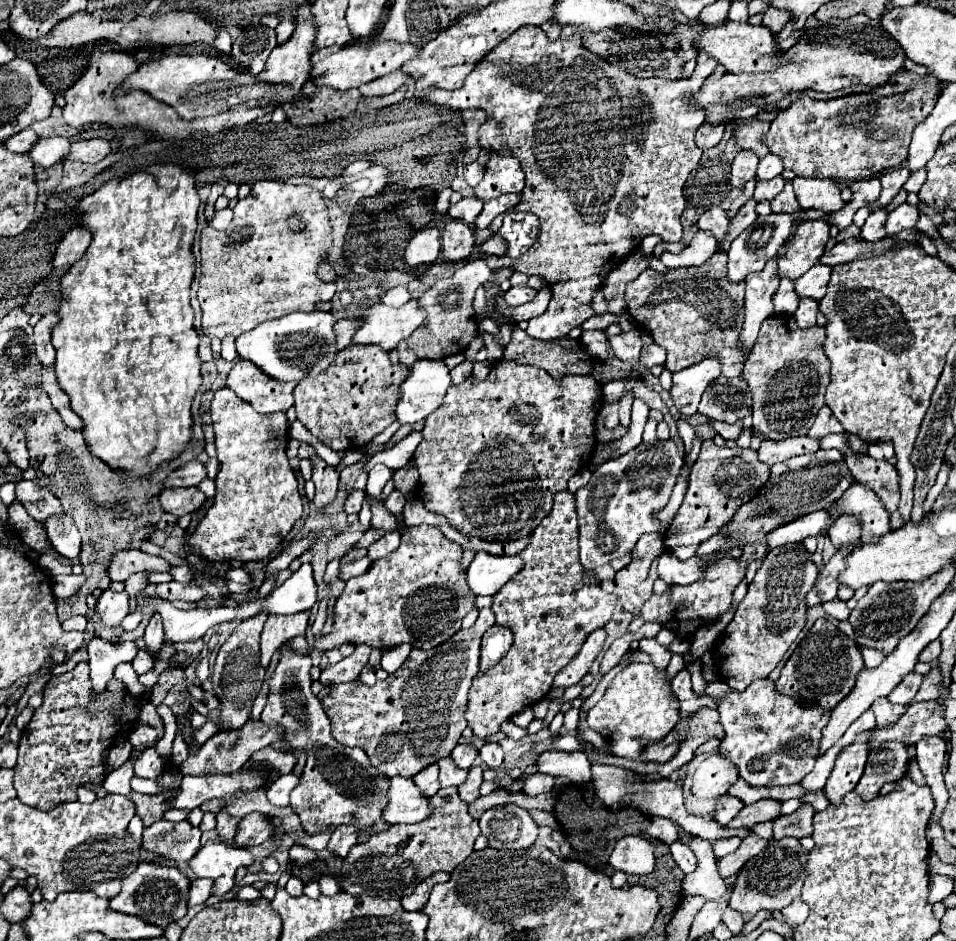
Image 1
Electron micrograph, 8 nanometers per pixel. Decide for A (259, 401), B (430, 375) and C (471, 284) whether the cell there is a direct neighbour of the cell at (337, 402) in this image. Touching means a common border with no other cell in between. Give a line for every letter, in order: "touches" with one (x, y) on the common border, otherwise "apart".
A: touches (293, 394)
B: touches (401, 393)
C: touches (404, 364)

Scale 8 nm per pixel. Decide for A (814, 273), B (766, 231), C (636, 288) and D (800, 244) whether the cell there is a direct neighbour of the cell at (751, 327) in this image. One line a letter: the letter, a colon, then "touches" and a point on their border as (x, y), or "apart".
A: apart
B: touches (765, 264)
C: touches (743, 320)
D: touches (778, 263)

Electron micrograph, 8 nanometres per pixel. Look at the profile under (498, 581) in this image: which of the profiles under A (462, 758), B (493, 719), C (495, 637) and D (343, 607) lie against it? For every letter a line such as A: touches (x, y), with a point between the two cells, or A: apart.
A: apart
B: touches (514, 575)
C: apart
D: touches (468, 585)

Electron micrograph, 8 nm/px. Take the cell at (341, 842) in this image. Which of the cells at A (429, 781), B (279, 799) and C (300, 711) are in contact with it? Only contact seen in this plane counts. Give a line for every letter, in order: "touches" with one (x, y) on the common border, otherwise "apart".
A: apart
B: apart
C: touches (348, 825)

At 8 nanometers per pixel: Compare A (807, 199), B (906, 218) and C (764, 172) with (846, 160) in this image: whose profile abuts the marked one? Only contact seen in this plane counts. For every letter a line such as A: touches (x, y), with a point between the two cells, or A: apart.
A: touches (816, 177)
B: apart
C: touches (780, 159)

